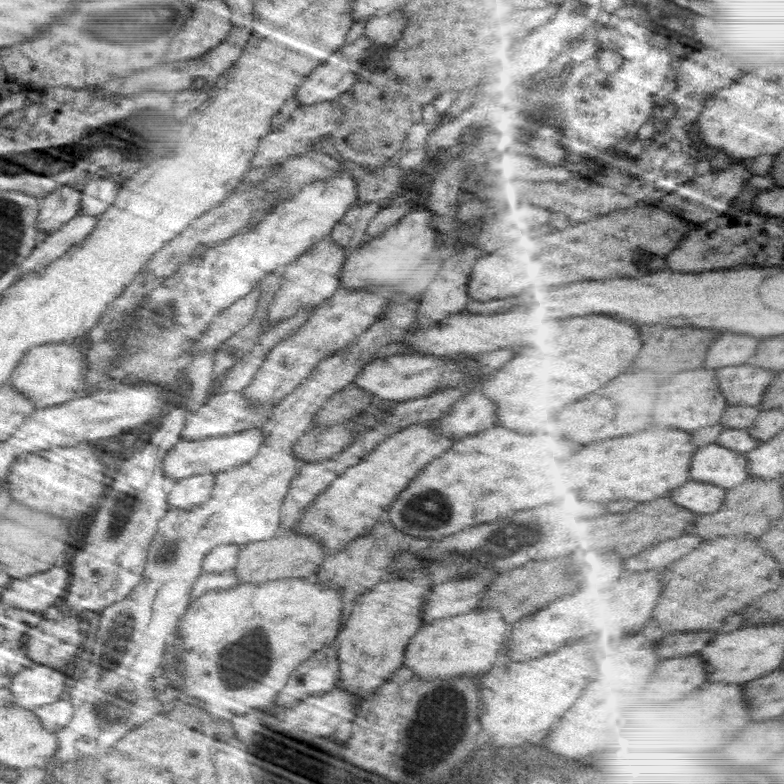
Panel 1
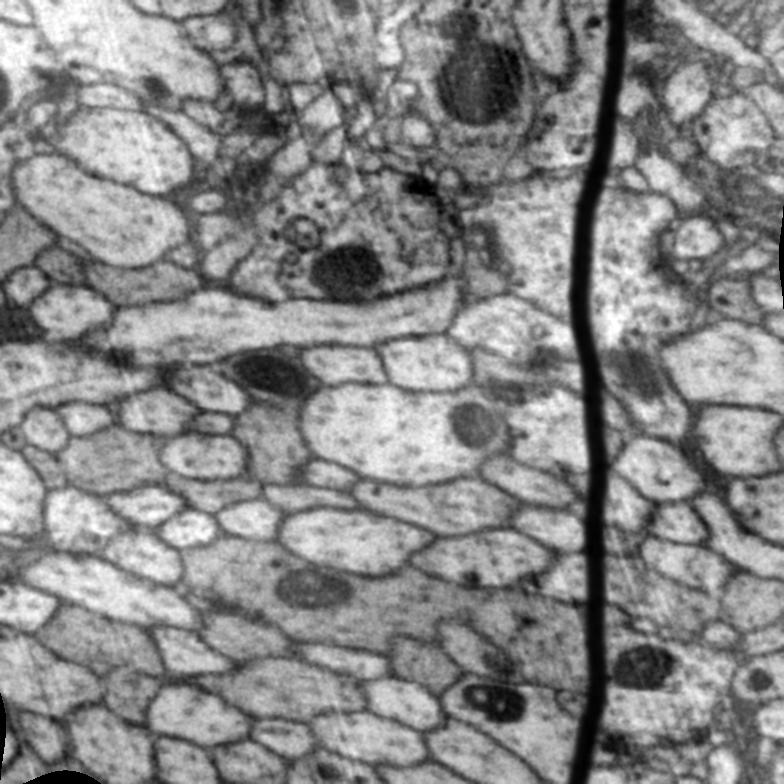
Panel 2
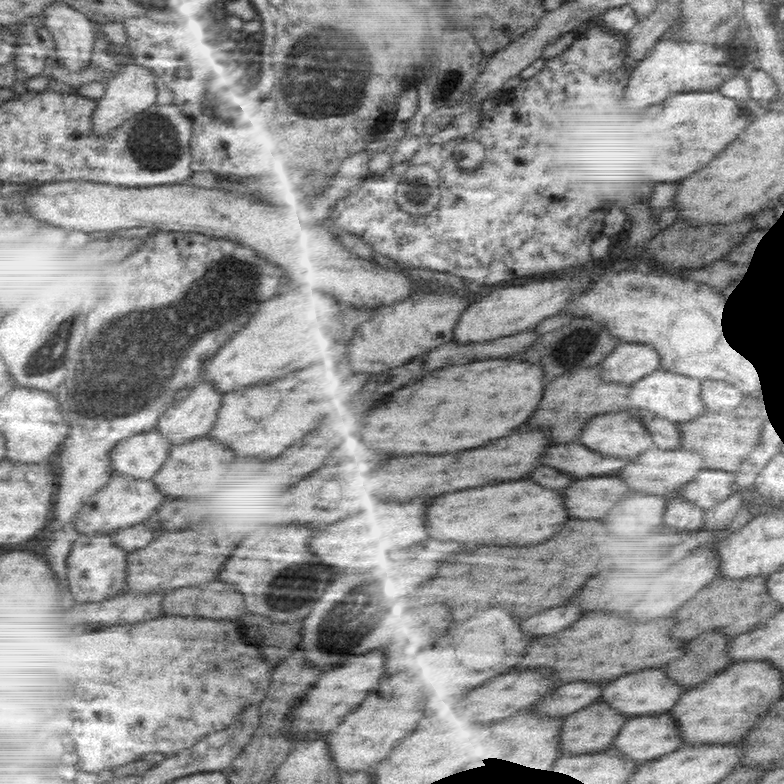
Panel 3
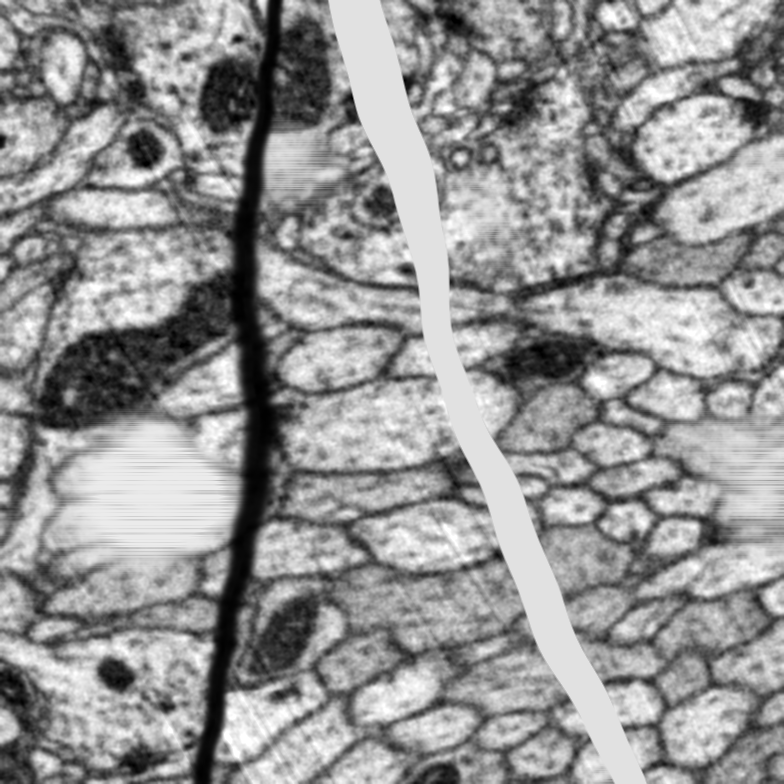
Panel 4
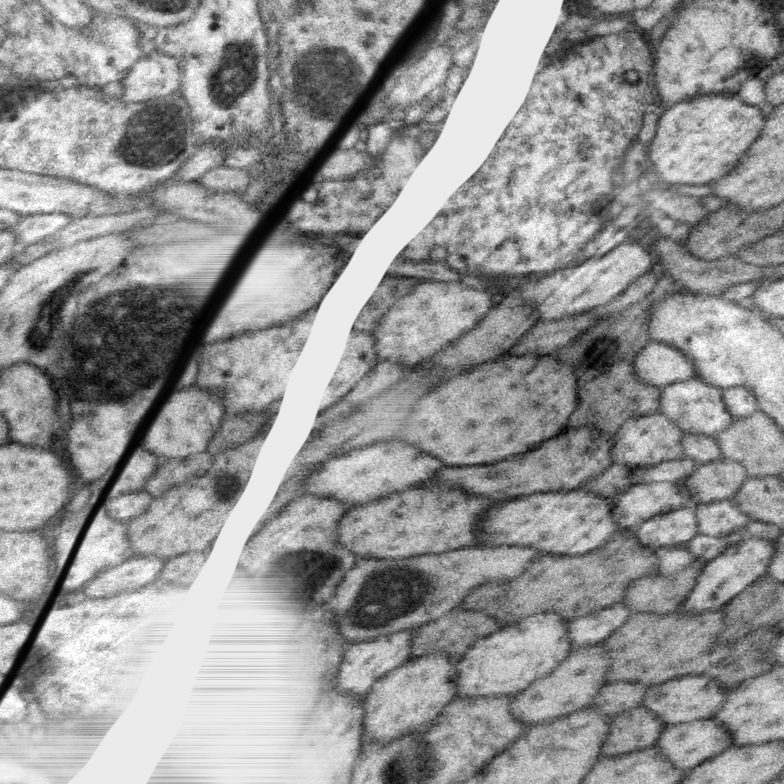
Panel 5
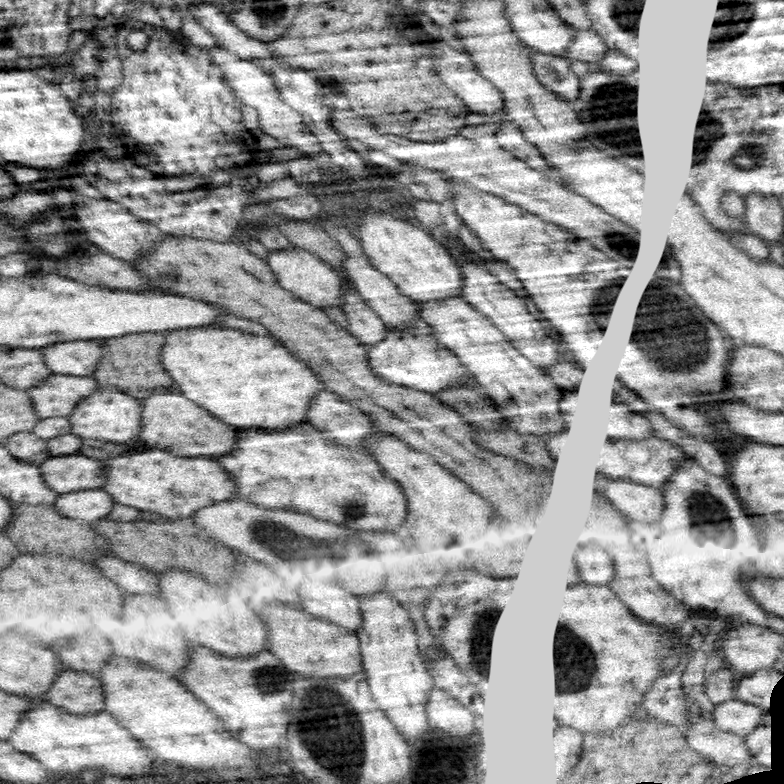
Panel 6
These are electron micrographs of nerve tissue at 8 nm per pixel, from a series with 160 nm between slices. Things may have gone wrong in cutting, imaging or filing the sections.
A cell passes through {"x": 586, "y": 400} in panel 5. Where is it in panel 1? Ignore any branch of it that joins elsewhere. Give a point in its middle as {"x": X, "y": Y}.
{"x": 668, "y": 350}

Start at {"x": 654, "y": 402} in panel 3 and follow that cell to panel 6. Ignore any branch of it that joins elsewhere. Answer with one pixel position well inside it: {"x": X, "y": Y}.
{"x": 55, "y": 396}

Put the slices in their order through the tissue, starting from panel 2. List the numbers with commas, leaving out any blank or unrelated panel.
2, 4, 3, 5, 6, 1

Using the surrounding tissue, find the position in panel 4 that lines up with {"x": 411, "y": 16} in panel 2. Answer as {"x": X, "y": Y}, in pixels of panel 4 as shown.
{"x": 392, "y": 5}

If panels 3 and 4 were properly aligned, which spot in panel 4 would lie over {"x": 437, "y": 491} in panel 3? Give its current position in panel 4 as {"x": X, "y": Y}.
{"x": 395, "y": 501}

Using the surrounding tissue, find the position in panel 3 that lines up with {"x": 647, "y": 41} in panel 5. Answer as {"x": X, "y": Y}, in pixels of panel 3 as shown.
{"x": 642, "y": 33}

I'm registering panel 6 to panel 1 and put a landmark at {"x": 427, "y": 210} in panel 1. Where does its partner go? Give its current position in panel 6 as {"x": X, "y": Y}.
{"x": 348, "y": 195}

